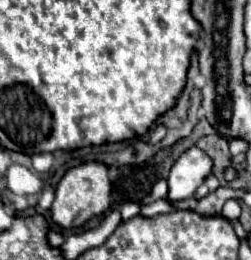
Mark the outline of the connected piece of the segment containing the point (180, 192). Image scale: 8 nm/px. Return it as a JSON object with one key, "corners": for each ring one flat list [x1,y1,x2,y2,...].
{"corners":[[197,146,184,151,180,159,174,163,168,177,168,201,190,199,194,191,204,183,204,179,212,173,212,159]]}

